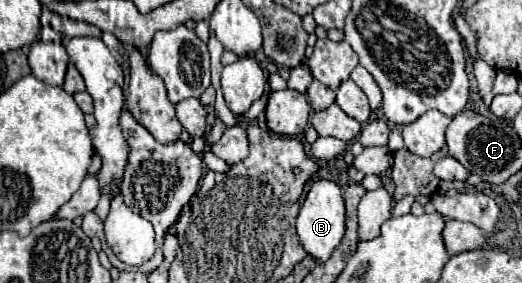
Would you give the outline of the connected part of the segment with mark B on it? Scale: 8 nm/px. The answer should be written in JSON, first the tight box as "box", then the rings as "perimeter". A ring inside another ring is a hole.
{"box":[296,180,346,262],"perimeter":[[[316,180],[310,186],[310,192],[296,220],[296,230],[304,250],[310,256],[314,256],[318,262],[326,262],[344,236],[344,220],[346,220],[346,212],[344,212],[344,198],[342,198],[340,186],[332,180]]]}

